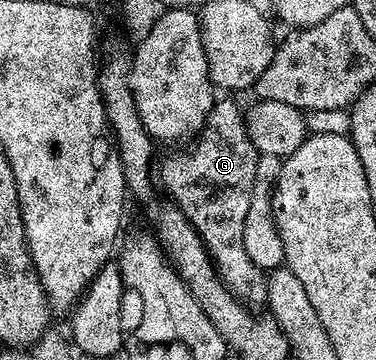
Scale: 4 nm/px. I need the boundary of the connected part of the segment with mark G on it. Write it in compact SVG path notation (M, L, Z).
M218 98L205 128L192 140L190 147L193 148L186 155L177 149L162 163L160 160L160 186L169 190L168 198L187 216L205 242L225 286L242 301L261 303L265 298L266 276L249 260L247 249L243 249L243 220L251 205L258 154L245 128L242 108L237 108L229 99Z

